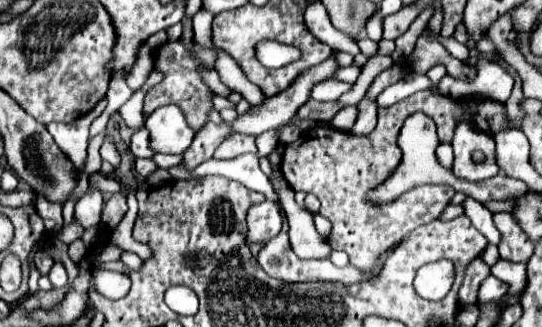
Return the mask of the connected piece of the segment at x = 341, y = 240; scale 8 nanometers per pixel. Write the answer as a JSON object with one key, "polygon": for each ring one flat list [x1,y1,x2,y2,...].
{"polygon":[[421,91,409,95,407,99,391,107,379,107,377,127,369,135,353,135,347,131,331,129,327,125,317,125,305,129,295,143,285,147,281,161,283,177,293,187,293,191,303,189,319,199,321,203,319,213,333,223,333,231,327,243,331,245,331,249,345,251,349,255,351,265,357,267,359,271,371,271,379,261,379,257,385,251,393,249,397,243,401,243,415,227,437,219,455,193,451,187,445,185,423,185,411,189,409,193,401,195,397,201,389,205,383,205,381,209,373,209,373,205,365,201,367,189,373,189,373,185,385,181,385,177,389,177,389,173,393,173,393,169,399,165,401,149,397,147,397,135,403,121,413,111,427,113,435,121,437,133,441,133,441,141,445,143,451,143,457,121,459,123,467,121,467,111,469,123,491,137,511,129,505,105,501,103,495,103,491,99,457,101,449,95,431,95,427,91]]}

